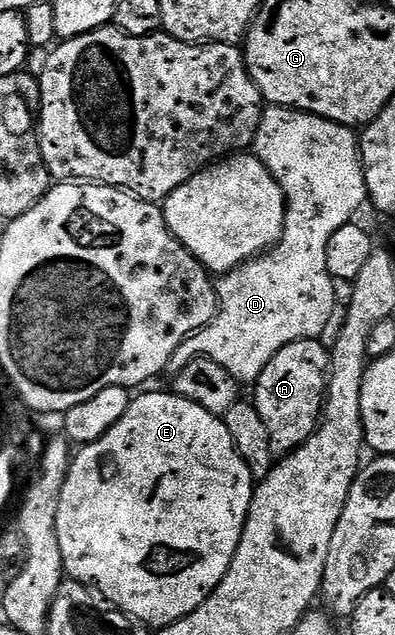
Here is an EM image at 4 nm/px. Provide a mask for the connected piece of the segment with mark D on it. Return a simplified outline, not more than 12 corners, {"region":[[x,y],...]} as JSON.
{"region":[[268,105],[253,153],[283,231],[170,360],[253,384],[320,337],[327,245],[368,201],[356,131]]}

